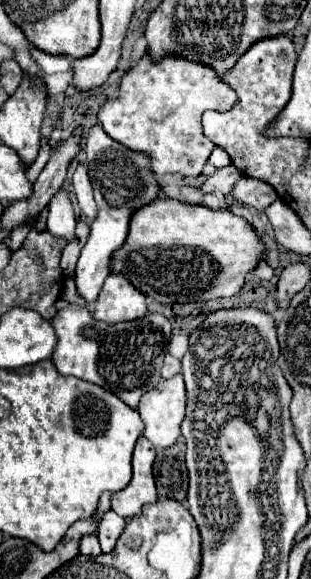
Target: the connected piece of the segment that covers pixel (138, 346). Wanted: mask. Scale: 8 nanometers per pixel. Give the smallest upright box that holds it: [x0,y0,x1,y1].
[51,303,171,407]

